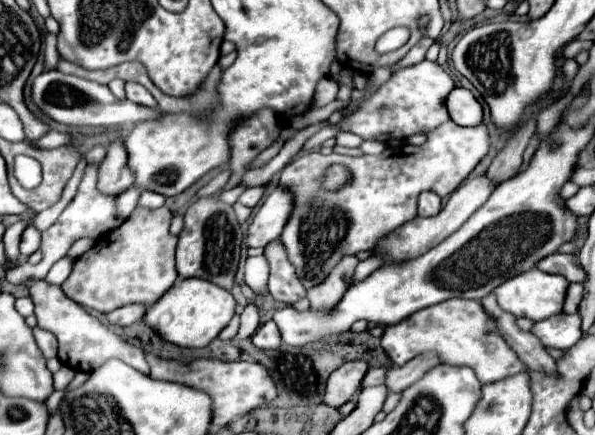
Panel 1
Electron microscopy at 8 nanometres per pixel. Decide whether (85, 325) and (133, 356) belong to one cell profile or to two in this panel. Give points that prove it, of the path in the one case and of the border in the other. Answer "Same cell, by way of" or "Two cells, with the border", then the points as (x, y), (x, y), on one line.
Same cell, by way of (109, 342)

